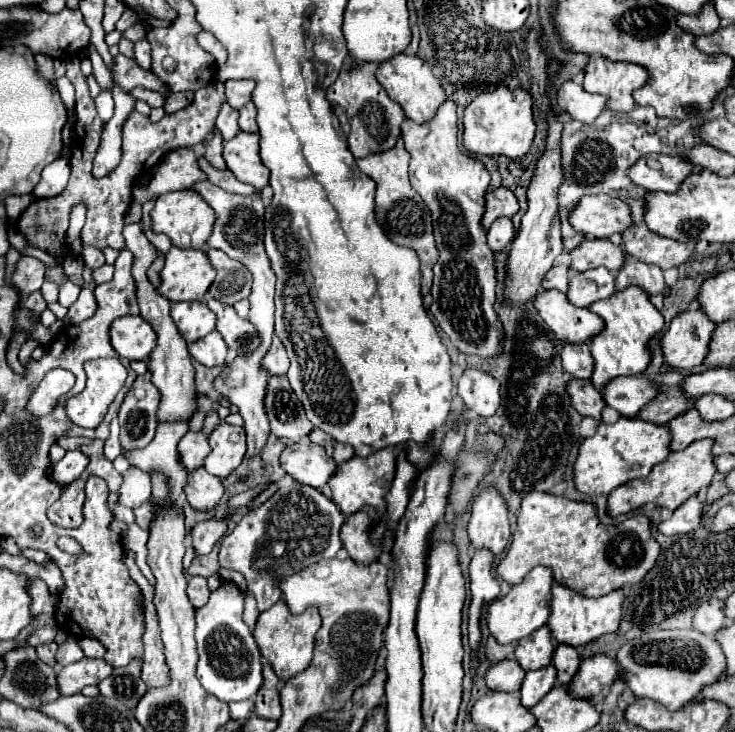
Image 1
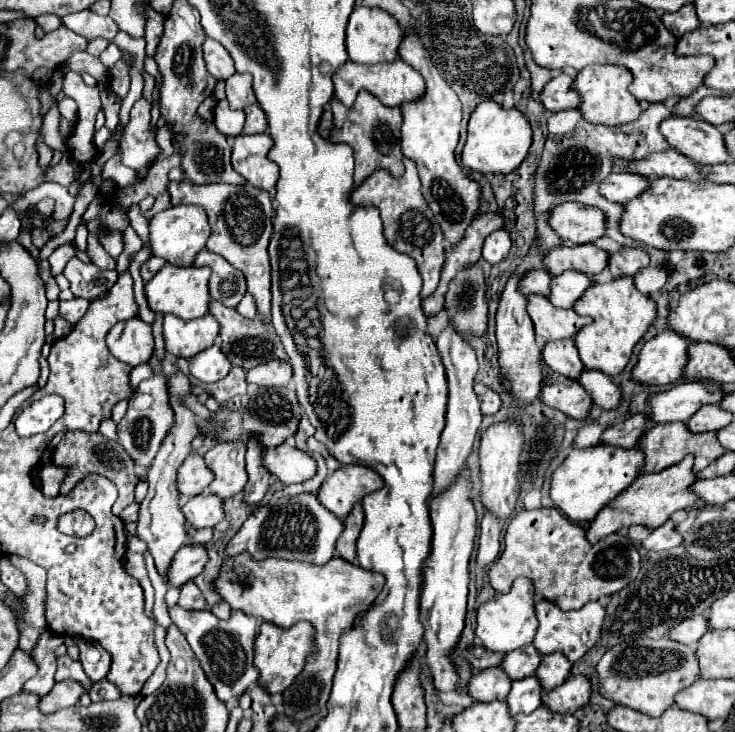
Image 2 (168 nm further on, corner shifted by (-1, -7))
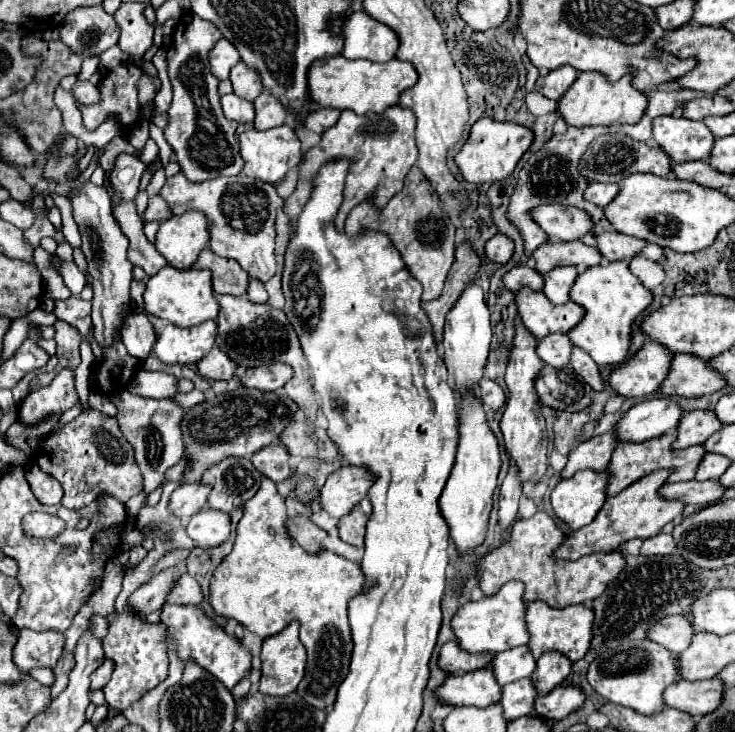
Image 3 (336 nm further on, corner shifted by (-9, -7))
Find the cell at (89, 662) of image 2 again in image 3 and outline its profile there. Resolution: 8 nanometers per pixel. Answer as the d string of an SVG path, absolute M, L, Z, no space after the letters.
M105 658L103 664L101 664L93 674L91 674L91 690L103 688L103 686L109 682L113 670L115 670L115 664L111 662L111 658Z

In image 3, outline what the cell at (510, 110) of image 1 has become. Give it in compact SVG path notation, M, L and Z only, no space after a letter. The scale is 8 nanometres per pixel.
M485 116L471 126L471 136L461 146L459 154L455 156L455 162L467 182L473 182L473 184L487 184L489 182L491 184L497 180L505 180L517 168L521 156L533 144L533 138L535 138L533 132L521 124L497 122L491 116Z

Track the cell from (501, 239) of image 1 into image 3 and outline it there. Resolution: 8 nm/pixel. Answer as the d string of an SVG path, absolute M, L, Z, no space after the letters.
M495 234L487 244L485 244L485 256L491 260L491 262L499 262L499 264L505 264L509 262L509 258L513 256L513 250L515 250L515 244L509 236L505 234Z

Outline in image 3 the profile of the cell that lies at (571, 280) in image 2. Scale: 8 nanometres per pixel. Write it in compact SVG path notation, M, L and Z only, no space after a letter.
M563 266L563 268L553 268L547 272L545 278L545 288L543 294L553 302L553 304L565 304L569 302L571 288L577 280L577 268L575 266Z

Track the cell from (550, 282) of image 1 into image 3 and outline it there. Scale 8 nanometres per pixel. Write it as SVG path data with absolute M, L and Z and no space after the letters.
M517 266L513 270L509 270L505 276L503 276L503 284L513 290L513 292L519 292L523 286L529 286L531 290L537 290L541 292L543 290L543 276L539 272L535 272L535 268L529 268L529 266Z

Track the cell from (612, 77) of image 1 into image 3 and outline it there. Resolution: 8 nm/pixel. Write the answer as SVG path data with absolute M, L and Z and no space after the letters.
M579 72L575 84L565 92L563 100L559 100L559 114L565 118L571 126L609 126L609 124L637 124L643 116L643 110L647 108L647 96L631 86L635 74L625 74L617 82L611 82L601 72Z

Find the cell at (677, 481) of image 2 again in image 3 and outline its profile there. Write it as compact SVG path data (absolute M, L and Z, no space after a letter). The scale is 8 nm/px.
M659 470L653 472L651 476L645 476L643 480L633 482L631 486L627 486L623 492L619 492L617 496L609 496L605 500L605 506L599 510L599 514L595 516L595 520L587 526L583 526L581 530L573 532L573 536L569 536L565 540L565 544L559 546L557 550L557 558L563 560L579 560L581 556L593 554L593 552L609 552L619 548L623 542L631 540L631 538L651 538L655 534L659 534L663 530L665 524L675 522L677 518L681 518L685 504L679 500L667 500L659 494L659 488L667 482L671 470Z

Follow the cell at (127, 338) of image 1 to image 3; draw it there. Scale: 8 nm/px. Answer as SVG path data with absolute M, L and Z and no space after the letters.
M131 314L121 326L121 340L127 352L139 360L145 360L155 346L155 330L147 314Z

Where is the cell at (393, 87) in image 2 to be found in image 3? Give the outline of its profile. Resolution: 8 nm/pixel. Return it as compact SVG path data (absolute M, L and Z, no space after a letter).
M333 56L327 60L319 60L309 68L309 96L315 104L325 108L353 110L363 116L367 112L383 112L387 106L399 102L401 92L415 86L417 70L409 62L401 62L397 58L377 64L369 60L347 60L345 56Z

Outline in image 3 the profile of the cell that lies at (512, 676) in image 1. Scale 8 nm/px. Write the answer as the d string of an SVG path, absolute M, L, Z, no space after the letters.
M491 668L453 674L437 690L437 698L451 706L477 706L485 708L501 700L503 688L497 684Z

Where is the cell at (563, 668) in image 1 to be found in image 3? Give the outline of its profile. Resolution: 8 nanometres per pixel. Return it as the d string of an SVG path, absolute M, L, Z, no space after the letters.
M547 652L537 660L537 668L531 676L539 694L547 694L553 688L561 686L571 674L573 662L561 652Z

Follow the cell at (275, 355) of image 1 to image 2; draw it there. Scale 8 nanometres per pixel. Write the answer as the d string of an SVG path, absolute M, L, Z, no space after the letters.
M271 360L267 364L259 364L251 368L245 376L249 384L257 386L285 386L291 378L291 366L283 360Z

